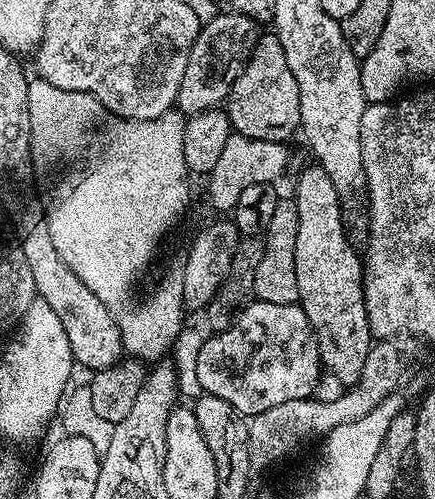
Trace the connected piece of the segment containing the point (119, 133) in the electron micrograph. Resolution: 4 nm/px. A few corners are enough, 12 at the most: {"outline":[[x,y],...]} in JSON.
{"outline":[[28,82],[52,245],[158,361],[182,280],[134,286],[186,211],[186,119]]}

